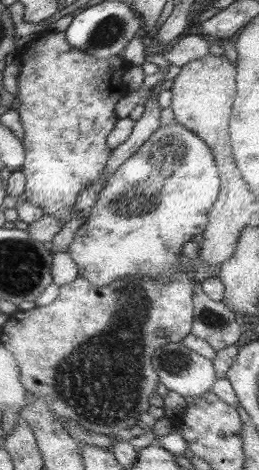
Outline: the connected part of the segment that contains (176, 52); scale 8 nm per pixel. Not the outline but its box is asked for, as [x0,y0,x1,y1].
[161,33,211,69]

